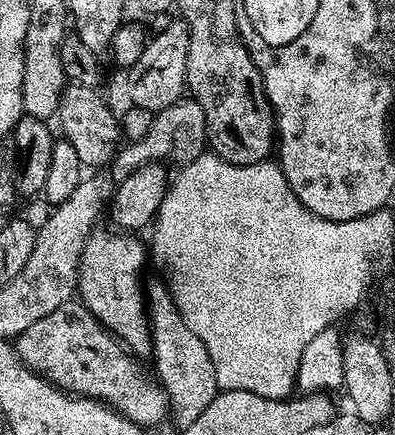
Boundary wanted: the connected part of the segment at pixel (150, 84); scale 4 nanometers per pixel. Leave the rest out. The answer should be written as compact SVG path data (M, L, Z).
M174 20L166 31L153 33L138 64L127 67L127 101L138 108L148 108L155 112L170 108L170 104L181 101L186 94L186 56L189 48L190 30L183 20Z

